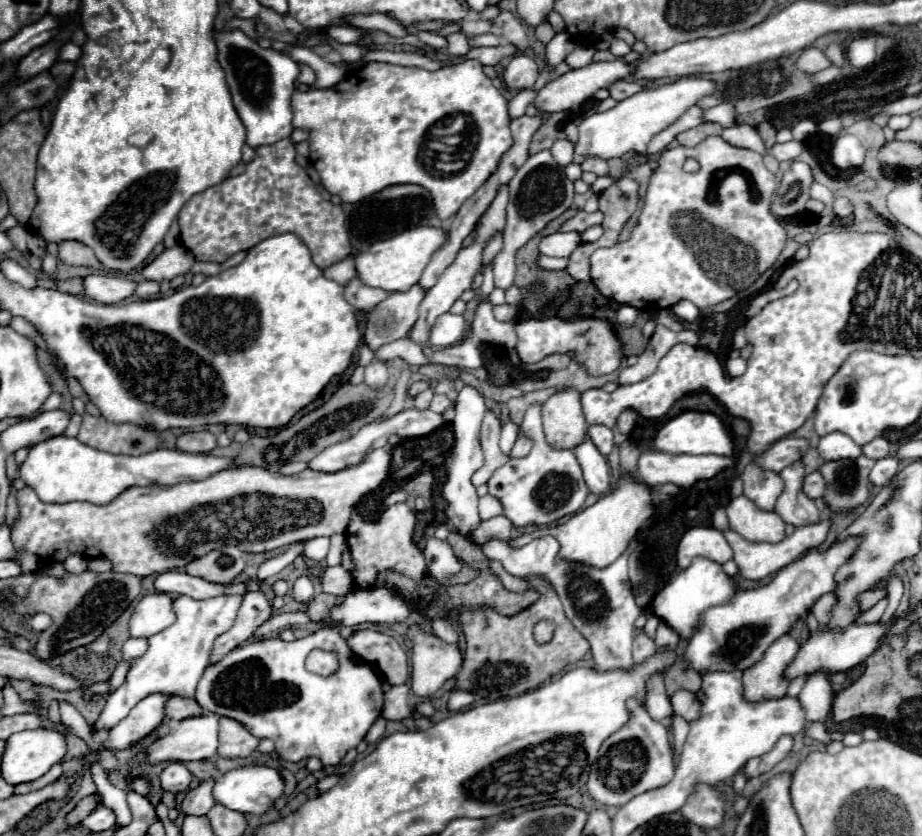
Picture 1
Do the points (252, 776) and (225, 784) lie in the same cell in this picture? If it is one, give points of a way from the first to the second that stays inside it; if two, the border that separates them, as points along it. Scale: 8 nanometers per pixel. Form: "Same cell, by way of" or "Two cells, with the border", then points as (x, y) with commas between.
Same cell, by way of (228, 782)

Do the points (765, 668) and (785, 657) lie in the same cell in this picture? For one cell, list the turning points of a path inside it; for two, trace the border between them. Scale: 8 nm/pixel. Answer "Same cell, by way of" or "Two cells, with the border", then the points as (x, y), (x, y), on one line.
Same cell, by way of (775, 660)

